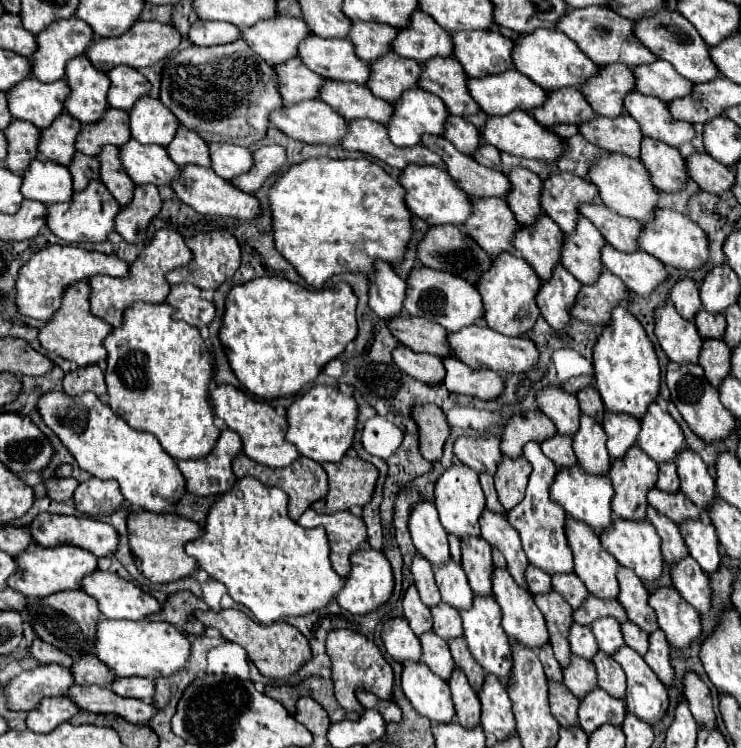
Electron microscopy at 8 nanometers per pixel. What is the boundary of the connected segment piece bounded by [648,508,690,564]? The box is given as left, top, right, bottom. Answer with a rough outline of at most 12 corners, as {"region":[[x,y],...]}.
{"region":[[648,508],[648,520],[662,538],[666,564],[688,554],[680,528]]}

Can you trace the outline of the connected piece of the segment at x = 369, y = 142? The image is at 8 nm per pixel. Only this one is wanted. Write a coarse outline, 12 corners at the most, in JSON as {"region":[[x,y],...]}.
{"region":[[348,122],[340,146],[370,154],[398,170],[444,166],[426,146],[394,146],[388,128]]}

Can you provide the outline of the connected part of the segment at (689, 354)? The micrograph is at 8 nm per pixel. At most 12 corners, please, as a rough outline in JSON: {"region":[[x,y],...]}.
{"region":[[672,302],[656,310],[656,336],[676,364],[698,364],[704,338]]}

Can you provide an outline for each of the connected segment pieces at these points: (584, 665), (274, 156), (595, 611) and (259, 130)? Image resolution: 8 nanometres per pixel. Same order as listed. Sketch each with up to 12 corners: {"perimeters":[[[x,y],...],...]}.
{"perimeters":[[[572,656],[564,684],[576,698],[598,688],[594,664]],[[284,146],[254,150],[254,166],[232,184],[256,192],[286,164]],[[588,596],[574,622],[590,626],[598,618],[628,622],[628,614],[618,600]],[[244,40],[164,62],[160,100],[206,142],[252,148],[284,108]]]}

